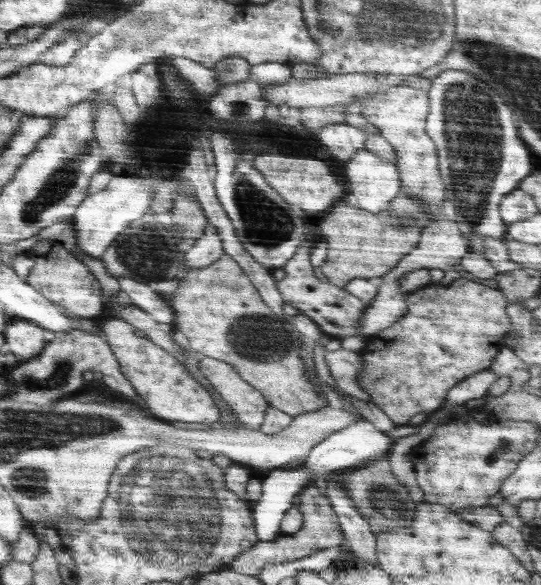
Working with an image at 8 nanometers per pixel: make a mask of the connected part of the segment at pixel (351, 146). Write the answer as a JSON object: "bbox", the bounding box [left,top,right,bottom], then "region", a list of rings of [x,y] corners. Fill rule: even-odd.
{"bbox":[317,122,366,161],"region":[[[345,122],[342,124],[327,124],[317,134],[322,144],[326,145],[328,152],[339,161],[347,161],[364,149],[366,133],[359,128],[350,126]]]}

